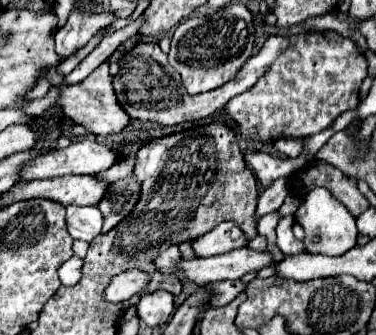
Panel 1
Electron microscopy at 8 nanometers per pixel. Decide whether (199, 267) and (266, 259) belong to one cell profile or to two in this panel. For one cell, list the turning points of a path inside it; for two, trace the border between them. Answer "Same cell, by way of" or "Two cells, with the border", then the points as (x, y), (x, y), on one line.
Same cell, by way of (210, 263), (242, 262)

